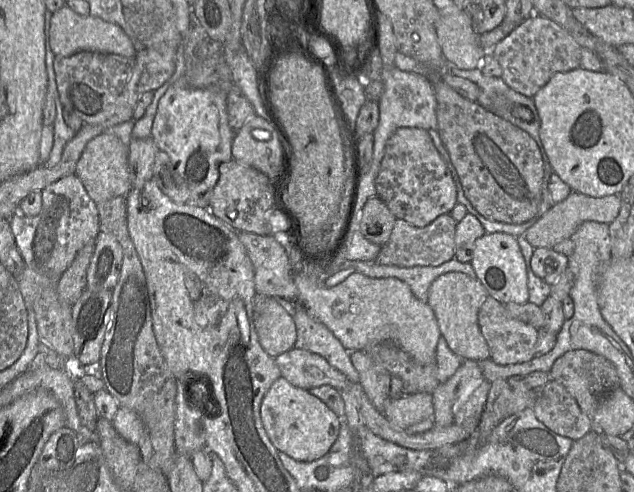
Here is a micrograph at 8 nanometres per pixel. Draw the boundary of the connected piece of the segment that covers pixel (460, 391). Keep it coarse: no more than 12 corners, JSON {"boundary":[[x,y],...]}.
{"boundary":[[463,360],[432,393],[434,415],[404,431],[453,424],[483,379],[479,362]]}

